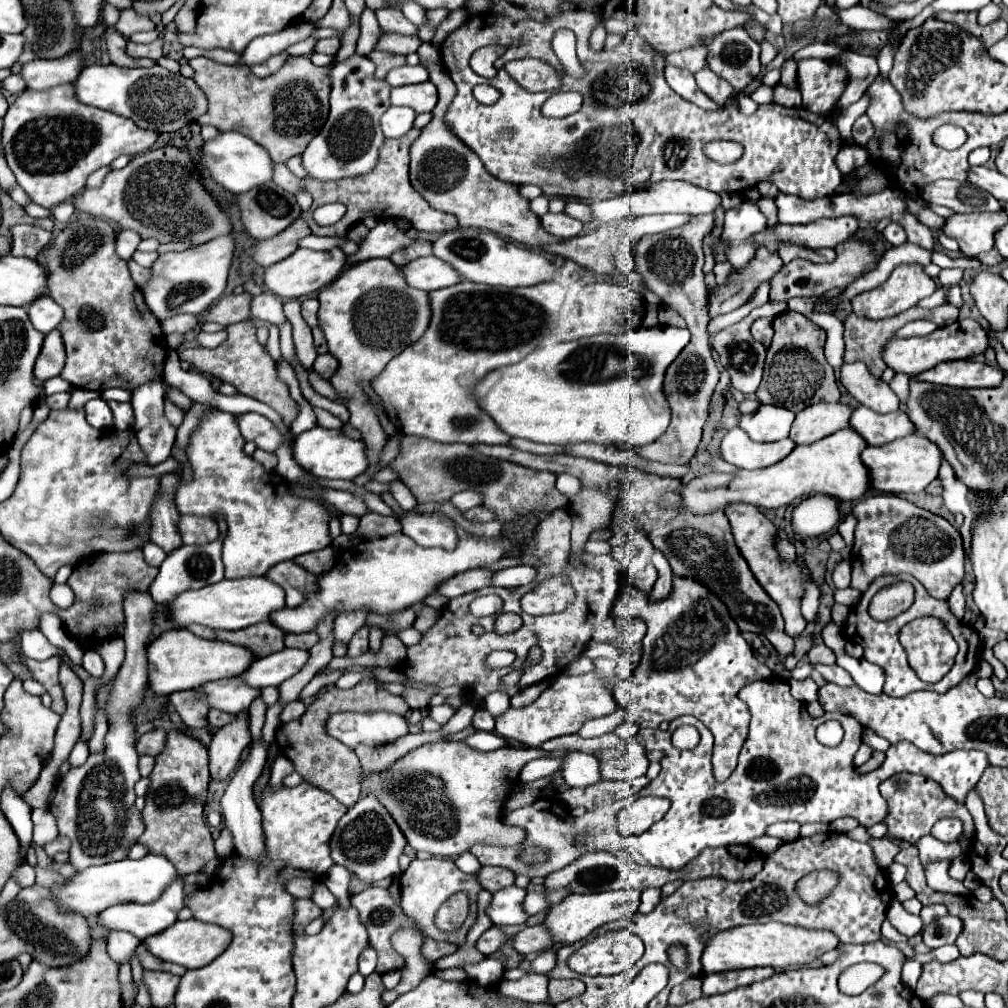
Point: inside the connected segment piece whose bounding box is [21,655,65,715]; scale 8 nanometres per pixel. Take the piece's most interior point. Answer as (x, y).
(45, 672)

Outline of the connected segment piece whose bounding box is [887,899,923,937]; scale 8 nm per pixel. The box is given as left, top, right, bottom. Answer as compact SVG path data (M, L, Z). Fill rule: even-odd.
M893 899L893 901L889 903L887 919L889 919L891 925L897 927L897 931L899 931L901 935L905 935L905 937L913 937L913 935L917 935L917 933L923 929L921 917L907 913L897 899Z

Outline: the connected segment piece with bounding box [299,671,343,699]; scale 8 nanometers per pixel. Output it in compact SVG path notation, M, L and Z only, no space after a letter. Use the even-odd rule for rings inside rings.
M333 671L333 673L329 673L329 675L315 675L315 677L309 681L309 685L303 687L299 699L309 699L309 697L317 695L317 693L321 691L321 687L329 687L329 685L333 685L333 683L339 679L341 673L343 673L343 671Z

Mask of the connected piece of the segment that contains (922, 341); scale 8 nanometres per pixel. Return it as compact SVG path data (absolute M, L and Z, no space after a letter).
M959 319L947 327L939 327L927 337L909 337L909 339L891 339L883 347L883 361L889 369L895 373L905 375L917 375L921 371L927 371L929 367L935 367L935 363L941 361L953 361L953 359L971 359L975 355L985 353L987 349L987 331L973 319Z

